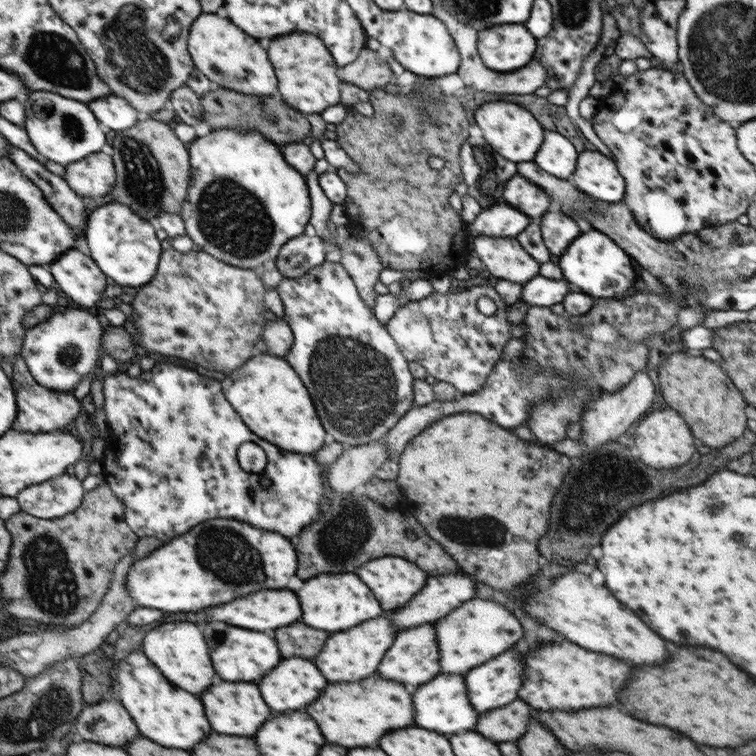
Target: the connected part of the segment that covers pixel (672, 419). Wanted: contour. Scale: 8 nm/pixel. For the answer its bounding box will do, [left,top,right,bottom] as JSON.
[636,408,696,468]

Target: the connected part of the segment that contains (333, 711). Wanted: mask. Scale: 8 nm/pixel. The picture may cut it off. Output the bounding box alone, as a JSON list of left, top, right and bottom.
[304,674,412,748]

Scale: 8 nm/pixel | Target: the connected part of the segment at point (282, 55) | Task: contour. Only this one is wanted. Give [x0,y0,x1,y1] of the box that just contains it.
[268,32,341,114]

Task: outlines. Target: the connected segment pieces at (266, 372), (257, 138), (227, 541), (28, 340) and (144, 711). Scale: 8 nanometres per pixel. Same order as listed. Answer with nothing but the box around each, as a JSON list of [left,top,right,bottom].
[[221,352,326,454],[180,129,312,269],[126,518,298,612],[20,307,102,392],[111,649,210,750]]

